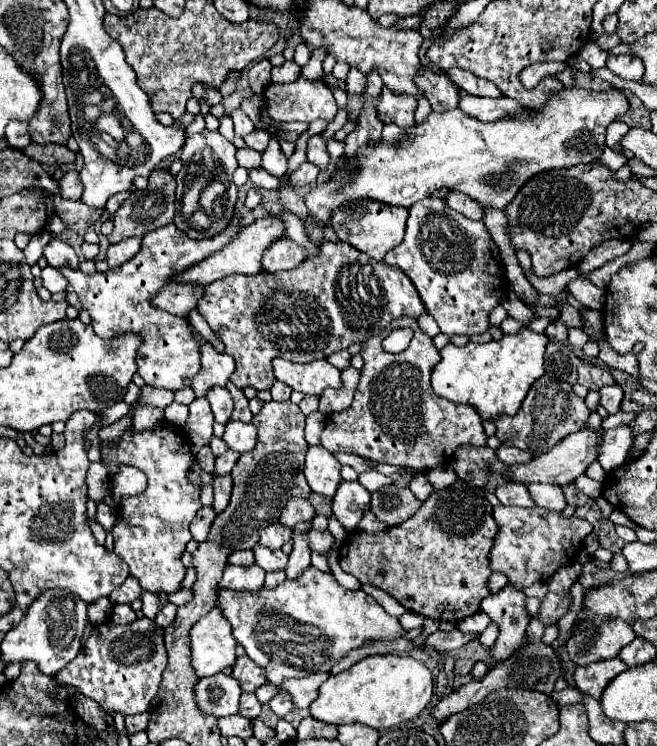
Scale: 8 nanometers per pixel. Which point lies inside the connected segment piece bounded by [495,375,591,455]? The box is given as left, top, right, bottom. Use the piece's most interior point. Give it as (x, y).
(551, 410)

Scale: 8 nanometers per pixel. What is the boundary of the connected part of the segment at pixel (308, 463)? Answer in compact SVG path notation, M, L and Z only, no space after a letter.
M309 447L305 457L305 477L313 493L333 497L341 483L341 463L323 447Z

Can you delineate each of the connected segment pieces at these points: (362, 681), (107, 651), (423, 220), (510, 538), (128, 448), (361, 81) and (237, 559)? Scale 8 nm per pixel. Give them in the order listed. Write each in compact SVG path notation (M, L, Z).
M371 655L351 665L347 671L331 675L319 689L317 701L311 703L311 717L331 723L363 723L373 729L389 729L415 719L433 693L431 671L409 655Z
M147 617L133 621L131 625L101 623L95 625L79 655L55 675L61 687L75 687L83 697L93 699L105 713L121 713L123 717L149 711L155 697L161 673L167 665L167 651L163 645L163 629Z
M431 195L409 207L407 231L401 245L395 245L383 259L389 265L397 265L417 287L417 293L427 313L437 321L441 333L447 335L477 335L489 329L489 311L499 305L505 293L505 265L483 221L469 221L461 213L453 211L443 199Z
M495 507L493 511L499 533L491 549L491 571L505 573L509 583L525 589L533 583L547 581L559 567L581 551L583 539L593 531L591 523L579 517L565 517L563 513L539 509L539 507Z
M159 423L141 433L135 433L133 427L129 427L115 443L101 441L101 461L107 465L109 481L117 473L119 465L137 467L147 475L147 487L143 493L121 499L111 533L115 539L115 553L125 559L131 575L137 577L141 587L151 593L159 593L159 589L173 593L179 589L185 577L181 553L193 539L189 523L203 507L199 499L201 489L187 479L193 465L191 445L185 435L179 435L179 431L181 429L175 429L175 425Z
M351 69L347 75L347 95L361 95L367 83L367 77L359 69Z
M233 551L227 563L229 565L251 565L255 563L255 557L253 557L253 551Z

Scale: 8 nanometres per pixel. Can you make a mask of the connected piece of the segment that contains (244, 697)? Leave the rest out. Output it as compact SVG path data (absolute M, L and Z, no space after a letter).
M241 693L241 699L239 699L239 715L247 717L247 719L253 719L261 713L261 703L257 701L255 693Z

